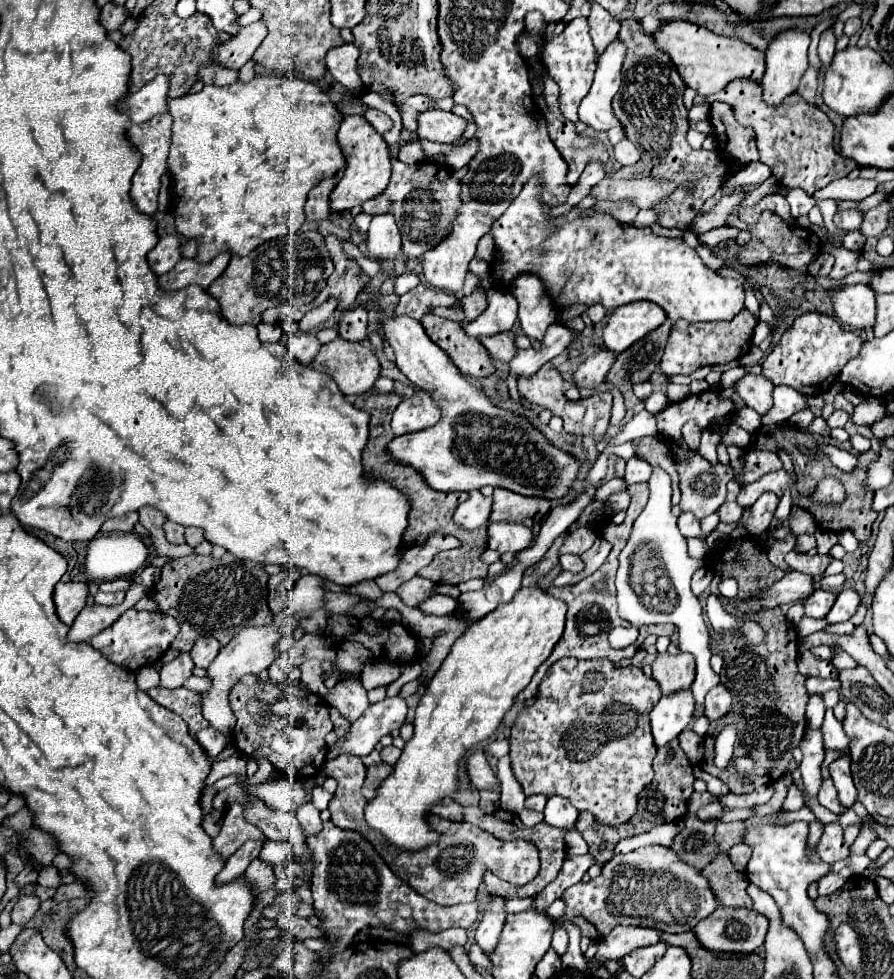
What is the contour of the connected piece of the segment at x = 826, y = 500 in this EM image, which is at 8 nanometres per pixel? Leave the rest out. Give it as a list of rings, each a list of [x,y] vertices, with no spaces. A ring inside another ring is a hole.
[[[822,478],[812,490],[812,502],[818,504],[840,504],[844,496],[844,486],[838,478]]]

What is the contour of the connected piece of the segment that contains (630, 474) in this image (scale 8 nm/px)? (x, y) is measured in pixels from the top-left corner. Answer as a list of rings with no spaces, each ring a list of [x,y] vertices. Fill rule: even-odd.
[[[632,456],[628,460],[628,464],[626,464],[626,476],[624,476],[624,480],[626,480],[628,486],[632,486],[632,484],[648,482],[650,474],[652,474],[652,466],[646,460]]]

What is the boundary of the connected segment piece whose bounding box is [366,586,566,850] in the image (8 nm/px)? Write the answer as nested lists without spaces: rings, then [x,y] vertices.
[[[524,586],[516,592],[516,596],[500,604],[488,618],[474,622],[452,646],[446,662],[440,666],[432,682],[428,684],[420,704],[416,708],[414,718],[414,736],[406,742],[406,748],[400,760],[394,766],[394,772],[380,786],[380,792],[366,806],[366,822],[370,828],[382,832],[394,846],[402,850],[420,850],[436,842],[438,834],[428,826],[426,814],[434,804],[442,798],[450,798],[458,788],[458,762],[464,758],[468,748],[488,740],[504,714],[512,708],[514,698],[526,688],[536,668],[550,656],[556,642],[564,632],[566,622],[566,602],[550,596],[540,586]]]

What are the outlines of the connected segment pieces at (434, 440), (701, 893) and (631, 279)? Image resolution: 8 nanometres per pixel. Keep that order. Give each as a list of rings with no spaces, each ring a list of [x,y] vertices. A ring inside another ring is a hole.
[[[408,316],[384,318],[382,330],[386,334],[386,340],[394,348],[396,366],[400,368],[400,372],[410,382],[414,382],[416,388],[428,392],[442,410],[442,418],[432,428],[398,436],[388,444],[388,452],[398,462],[404,462],[416,470],[422,470],[428,486],[440,492],[456,492],[456,490],[470,492],[470,490],[490,484],[494,488],[506,488],[522,496],[536,496],[536,498],[546,498],[546,500],[560,500],[568,494],[580,470],[580,462],[570,452],[554,446],[538,428],[530,424],[528,418],[492,404],[490,398],[482,390],[470,384],[456,370],[456,366],[452,364],[452,360],[448,360],[444,350],[436,348],[436,344],[430,342],[430,338],[424,334],[422,324],[416,322],[414,318],[408,318]]]
[[[644,846],[628,854],[616,854],[598,878],[570,886],[562,900],[566,902],[562,918],[580,926],[586,938],[604,938],[618,924],[636,924],[670,934],[690,932],[718,908],[718,900],[700,870],[682,862],[674,850],[664,846]]]
[[[532,178],[492,226],[496,240],[492,276],[496,288],[510,290],[516,276],[534,274],[544,282],[558,308],[600,302],[614,310],[628,302],[648,300],[658,304],[672,322],[680,318],[688,322],[732,320],[744,310],[744,284],[704,266],[700,256],[682,240],[656,236],[650,228],[620,224],[608,214],[586,218],[580,208],[570,208],[564,216],[548,222],[548,212],[540,204],[540,190],[542,184]]]

